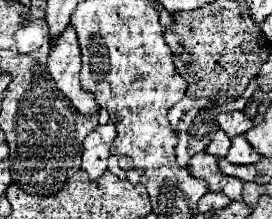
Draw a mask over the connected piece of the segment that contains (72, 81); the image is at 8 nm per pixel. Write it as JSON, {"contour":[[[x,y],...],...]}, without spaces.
{"contour":[[[72,26],[52,40],[46,70],[56,82],[58,90],[76,106],[80,114],[92,114],[98,110],[92,94],[80,88],[80,46]]]}

